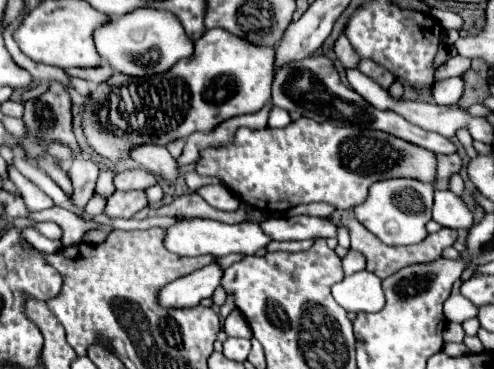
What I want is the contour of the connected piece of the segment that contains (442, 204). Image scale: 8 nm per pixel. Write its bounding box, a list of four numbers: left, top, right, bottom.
[432,190,474,230]

